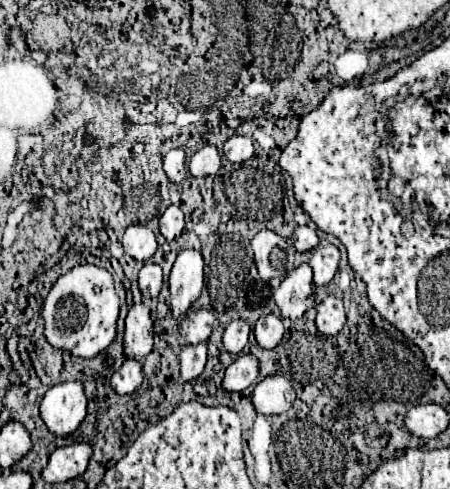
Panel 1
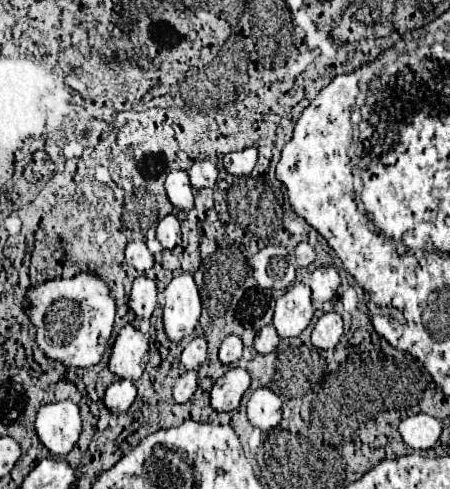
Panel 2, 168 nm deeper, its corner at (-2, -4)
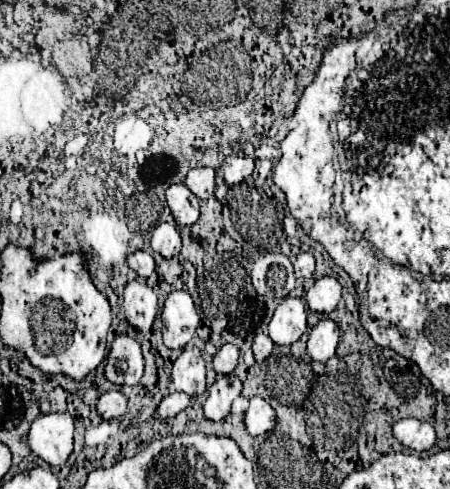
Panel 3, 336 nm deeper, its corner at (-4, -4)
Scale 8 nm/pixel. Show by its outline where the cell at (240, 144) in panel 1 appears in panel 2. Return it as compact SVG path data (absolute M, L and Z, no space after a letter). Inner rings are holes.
M248 147L242 151L232 151L224 155L224 169L230 175L246 175L254 169L256 165L256 149Z

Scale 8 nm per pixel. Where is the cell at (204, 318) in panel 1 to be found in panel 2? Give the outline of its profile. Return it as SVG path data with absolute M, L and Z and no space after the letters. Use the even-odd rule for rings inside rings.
M194 337L194 339L190 339L188 345L186 345L184 351L182 351L182 357L180 357L182 369L184 369L184 371L198 369L200 363L206 359L206 351L208 351L208 343L206 343L204 337Z

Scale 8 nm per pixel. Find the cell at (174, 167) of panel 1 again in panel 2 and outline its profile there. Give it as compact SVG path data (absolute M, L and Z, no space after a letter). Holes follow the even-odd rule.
M176 169L176 171L168 173L166 193L168 193L168 199L172 201L174 207L186 209L186 211L194 207L192 187L190 187L190 181L188 181L188 173L184 169Z

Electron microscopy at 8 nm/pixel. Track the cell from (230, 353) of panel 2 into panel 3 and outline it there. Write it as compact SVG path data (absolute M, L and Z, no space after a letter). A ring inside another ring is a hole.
M222 345L214 355L214 371L218 375L230 375L238 363L238 347L236 345Z

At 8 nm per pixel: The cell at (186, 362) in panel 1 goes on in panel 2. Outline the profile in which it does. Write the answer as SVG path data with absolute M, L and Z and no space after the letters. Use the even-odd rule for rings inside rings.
M196 369L180 375L180 379L178 379L176 385L174 385L174 401L176 401L176 403L186 403L186 401L194 395L196 383L198 383L196 377L198 377L198 371L196 371Z

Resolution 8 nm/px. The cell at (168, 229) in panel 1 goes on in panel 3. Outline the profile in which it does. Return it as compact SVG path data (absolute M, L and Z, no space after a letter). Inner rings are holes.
M162 223L154 229L152 233L152 239L150 239L150 245L156 253L160 253L162 257L170 259L174 255L178 255L182 243L180 243L180 233L178 233L178 227L174 223Z

